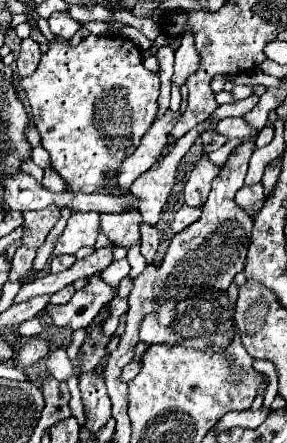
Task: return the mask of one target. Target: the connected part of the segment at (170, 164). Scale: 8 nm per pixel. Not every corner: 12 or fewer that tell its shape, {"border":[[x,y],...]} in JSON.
{"border":[[208,121],[188,131],[130,187],[142,221],[154,227],[176,183],[182,157]]}

